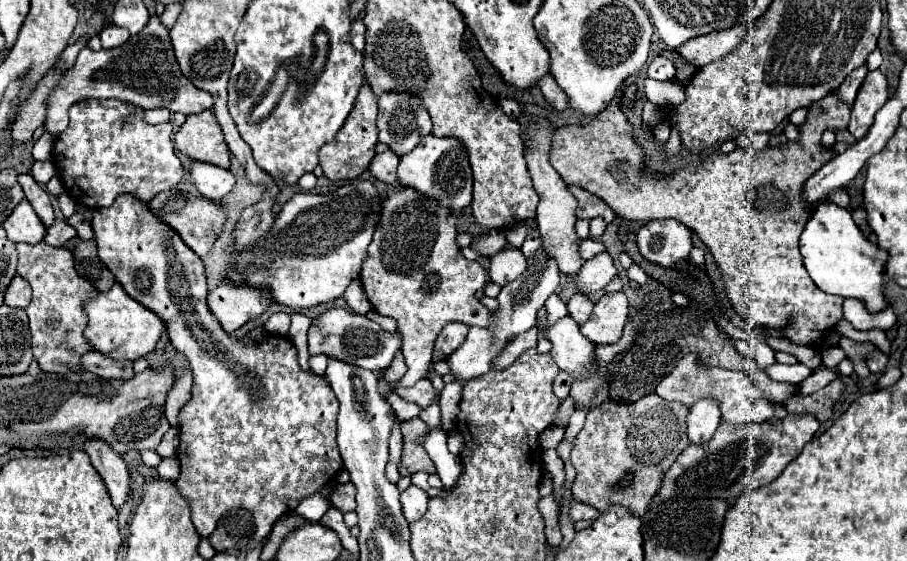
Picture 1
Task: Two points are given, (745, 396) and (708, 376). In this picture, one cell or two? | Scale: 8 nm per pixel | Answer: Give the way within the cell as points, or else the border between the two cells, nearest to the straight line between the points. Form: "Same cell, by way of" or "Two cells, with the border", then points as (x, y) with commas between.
Same cell, by way of (734, 376)

